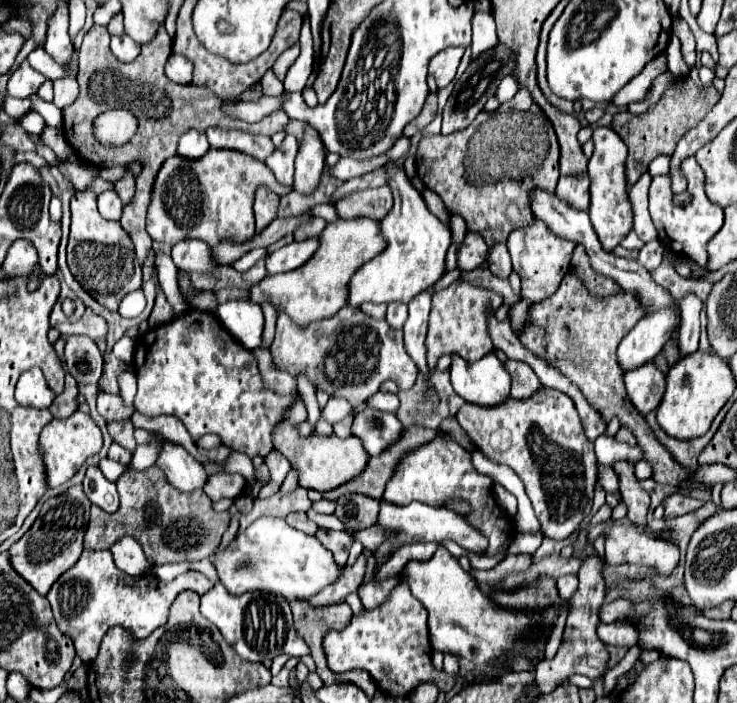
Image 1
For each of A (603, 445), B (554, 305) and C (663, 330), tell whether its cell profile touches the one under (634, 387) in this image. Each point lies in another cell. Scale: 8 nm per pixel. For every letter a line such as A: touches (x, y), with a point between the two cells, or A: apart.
A: apart
B: touches (628, 397)
C: touches (638, 367)

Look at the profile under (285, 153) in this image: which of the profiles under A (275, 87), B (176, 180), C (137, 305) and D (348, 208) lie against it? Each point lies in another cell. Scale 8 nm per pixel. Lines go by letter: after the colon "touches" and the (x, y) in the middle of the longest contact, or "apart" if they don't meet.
A: apart
B: touches (274, 175)
C: apart
D: apart

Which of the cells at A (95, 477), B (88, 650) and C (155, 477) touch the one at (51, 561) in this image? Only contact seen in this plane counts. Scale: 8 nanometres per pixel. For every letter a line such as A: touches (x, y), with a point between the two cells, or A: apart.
A: touches (86, 494)
B: touches (64, 572)
C: touches (87, 526)

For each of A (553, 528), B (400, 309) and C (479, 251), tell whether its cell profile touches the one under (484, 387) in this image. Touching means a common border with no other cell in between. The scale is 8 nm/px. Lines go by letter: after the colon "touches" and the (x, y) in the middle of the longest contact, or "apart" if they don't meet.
A: touches (487, 406)
B: apart
C: apart

